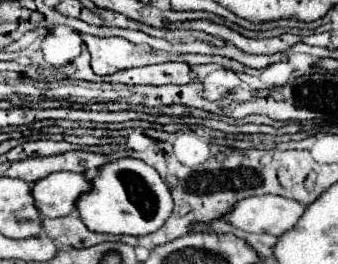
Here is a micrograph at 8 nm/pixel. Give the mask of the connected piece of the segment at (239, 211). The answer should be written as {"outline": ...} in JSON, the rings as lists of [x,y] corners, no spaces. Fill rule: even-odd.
{"outline":[[[258,195],[238,201],[232,213],[224,217],[224,221],[246,233],[268,233],[280,237],[296,225],[304,211],[306,207],[294,199]]]}

